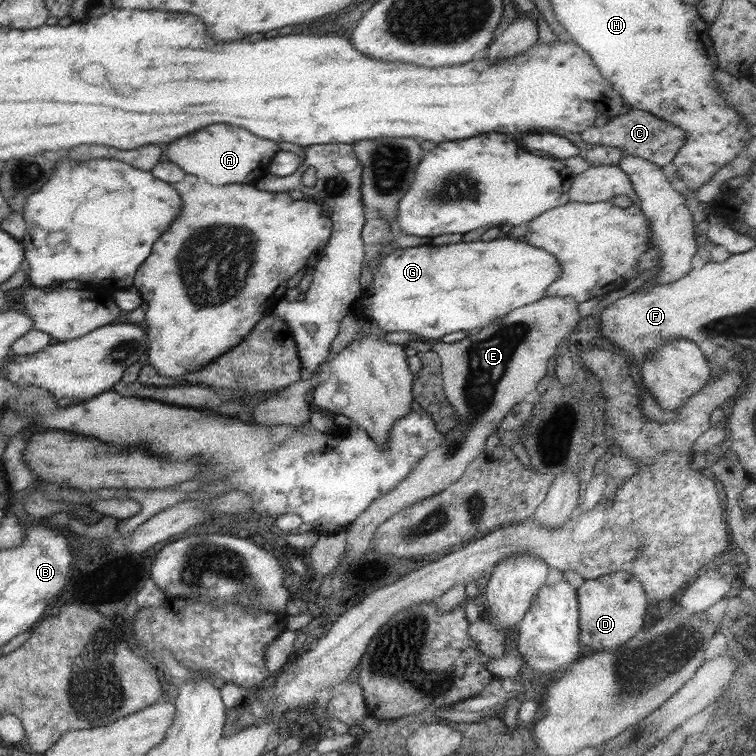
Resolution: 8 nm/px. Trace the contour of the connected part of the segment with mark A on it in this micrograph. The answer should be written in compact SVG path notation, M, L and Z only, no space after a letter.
M210 124L190 136L174 140L168 146L166 156L187 174L202 176L214 186L224 186L224 184L252 184L260 180L262 176L268 174L268 164L276 152L278 152L276 142L262 140L244 128L236 128L230 124Z

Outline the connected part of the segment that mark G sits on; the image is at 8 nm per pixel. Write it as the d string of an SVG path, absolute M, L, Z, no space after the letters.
M490 240L490 242L460 242L460 244L450 244L450 246L440 246L430 244L428 246L417 246L410 248L394 249L392 253L386 255L378 267L374 269L373 278L374 281L370 287L366 287L362 291L362 297L356 301L356 307L354 307L354 316L360 316L360 318L370 318L372 322L378 324L380 330L384 332L410 332L410 334L416 334L420 338L426 338L428 340L440 340L445 334L451 332L460 332L462 330L469 331L472 328L480 326L484 328L490 325L492 322L497 322L502 317L508 316L508 313L523 307L527 304L538 302L542 297L547 296L548 285L552 285L562 273L562 266L560 262L556 260L556 256L552 256L550 252L540 250L536 246L528 246L524 242L518 242L518 240Z

